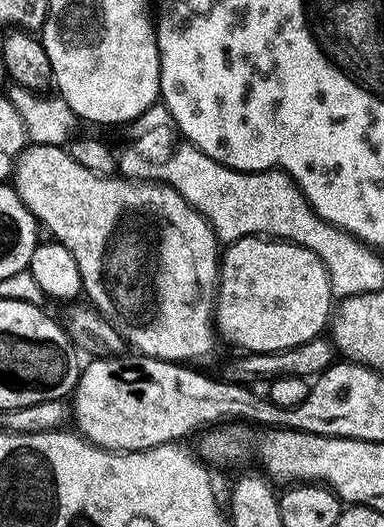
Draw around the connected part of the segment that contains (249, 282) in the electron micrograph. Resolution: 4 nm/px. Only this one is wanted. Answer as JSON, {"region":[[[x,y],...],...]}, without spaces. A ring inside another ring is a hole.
{"region":[[[248,235],[242,239],[228,244],[224,248],[223,254],[219,259],[221,265],[221,274],[217,281],[217,305],[215,308],[215,327],[219,332],[220,338],[230,339],[242,352],[251,351],[286,351],[295,345],[303,345],[307,341],[318,338],[322,334],[321,331],[326,330],[327,324],[331,319],[331,308],[335,303],[335,296],[331,285],[329,284],[329,270],[323,265],[323,261],[311,249],[301,246],[299,243],[290,243],[272,237],[258,237]]]}

